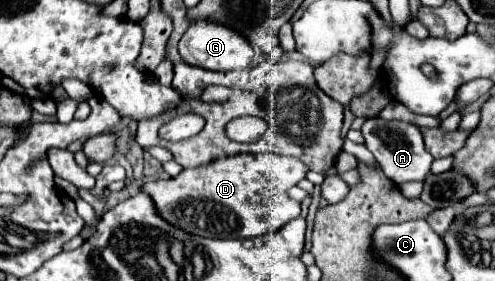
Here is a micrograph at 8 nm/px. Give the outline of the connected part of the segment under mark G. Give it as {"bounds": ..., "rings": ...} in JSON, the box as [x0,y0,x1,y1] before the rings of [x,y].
{"bounds":[178,20,254,72],"rings":[[[208,20],[194,22],[180,38],[178,50],[180,50],[180,56],[186,64],[198,66],[204,70],[214,70],[214,72],[244,70],[252,64],[252,58],[254,58],[254,52],[244,36],[240,36],[238,32],[234,32],[226,26],[220,26],[220,24],[214,26],[214,22],[208,22]]]}

